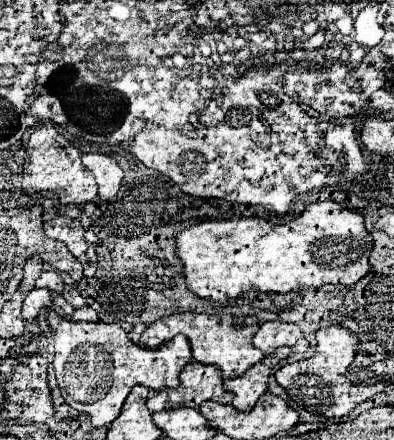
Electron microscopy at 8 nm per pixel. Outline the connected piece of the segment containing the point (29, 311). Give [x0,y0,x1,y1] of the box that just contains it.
[23,289,51,319]

